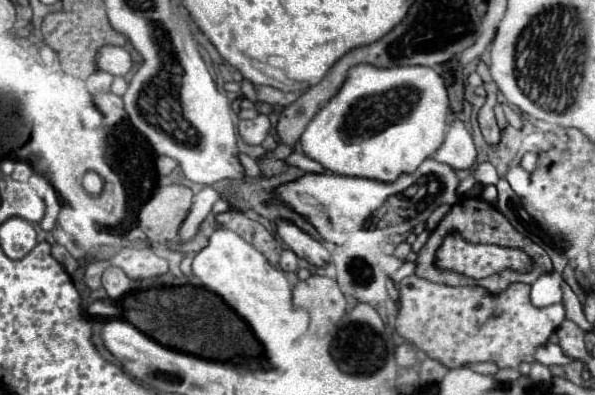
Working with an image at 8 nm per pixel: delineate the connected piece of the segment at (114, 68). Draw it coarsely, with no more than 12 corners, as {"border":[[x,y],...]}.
{"border":[[103,46],[95,54],[97,70],[125,76],[131,56],[125,48]]}

